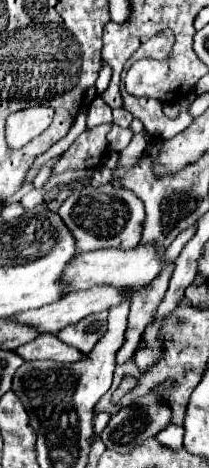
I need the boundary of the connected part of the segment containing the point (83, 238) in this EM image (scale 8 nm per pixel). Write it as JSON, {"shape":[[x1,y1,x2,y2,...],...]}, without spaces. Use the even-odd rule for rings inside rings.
{"shape":[[111,184,93,188,87,186,79,194,69,196,59,208,59,216,75,238,75,248,79,252,99,250,99,248,121,248,131,250,139,244,141,224,143,224,143,204,127,188,113,188]]}

